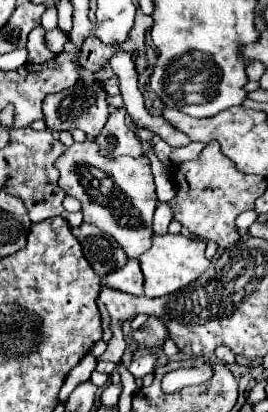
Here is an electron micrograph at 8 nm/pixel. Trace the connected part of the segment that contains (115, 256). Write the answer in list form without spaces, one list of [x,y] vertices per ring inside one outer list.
[[[83,222],[77,230],[77,240],[83,246],[83,254],[89,260],[91,268],[99,276],[107,276],[115,268],[121,268],[127,260],[125,250],[119,242],[107,234],[103,234],[97,226]]]

